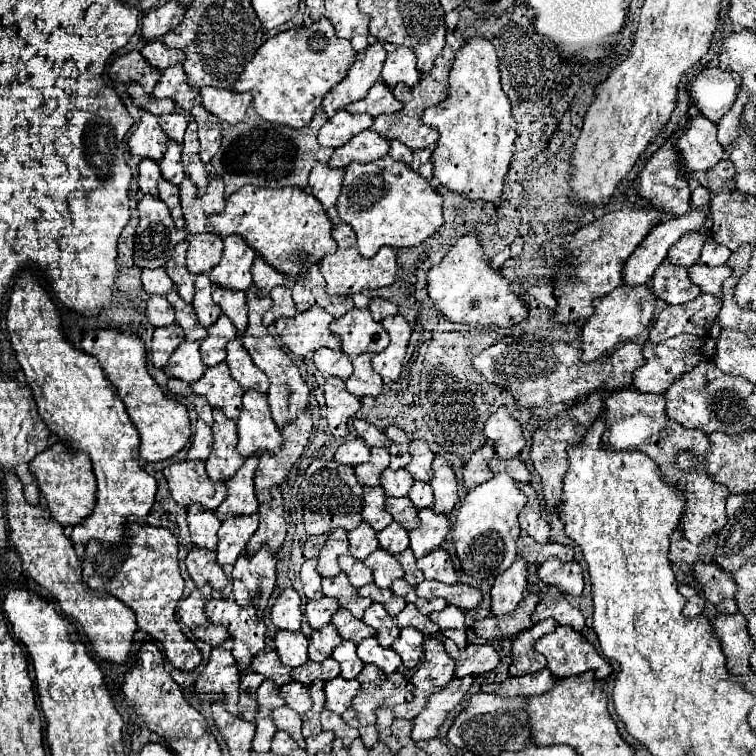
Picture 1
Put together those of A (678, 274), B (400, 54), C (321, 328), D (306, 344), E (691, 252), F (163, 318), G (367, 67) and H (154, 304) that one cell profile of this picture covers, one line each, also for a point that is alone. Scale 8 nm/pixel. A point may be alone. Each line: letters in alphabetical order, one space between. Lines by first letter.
A
B
C D
E
F H
G

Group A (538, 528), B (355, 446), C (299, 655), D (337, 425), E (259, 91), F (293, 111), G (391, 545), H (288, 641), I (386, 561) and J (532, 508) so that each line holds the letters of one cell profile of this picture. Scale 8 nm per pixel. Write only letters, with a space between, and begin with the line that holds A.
A J
B
C H
D
E F
G
I

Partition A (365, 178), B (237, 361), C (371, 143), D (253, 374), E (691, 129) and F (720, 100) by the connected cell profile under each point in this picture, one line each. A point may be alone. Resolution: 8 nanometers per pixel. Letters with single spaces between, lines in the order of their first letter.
A
B D
C
E
F

